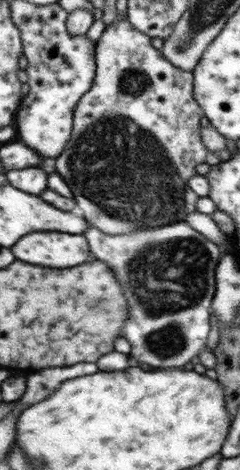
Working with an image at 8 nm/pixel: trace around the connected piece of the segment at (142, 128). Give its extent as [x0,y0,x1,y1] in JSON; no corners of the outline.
[56,16,208,234]

